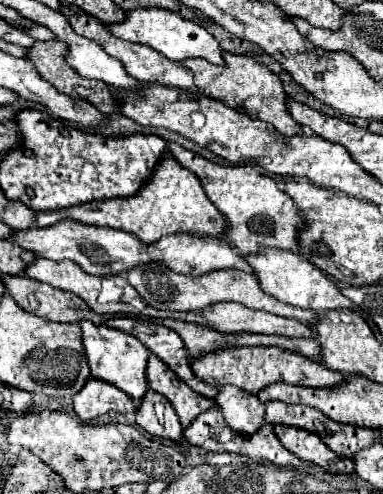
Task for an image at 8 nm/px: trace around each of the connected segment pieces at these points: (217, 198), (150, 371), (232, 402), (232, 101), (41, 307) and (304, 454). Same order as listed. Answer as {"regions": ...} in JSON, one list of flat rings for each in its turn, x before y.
{"regions":[[[167,144,171,154,177,158,181,166,199,176,201,186,207,198,217,206,227,222,225,240,233,246,235,252,259,252,261,248,285,248,297,250,297,232,301,226,301,218,295,210,291,198,275,184,273,178,259,174,255,166,221,166,203,156,181,148,179,144]],[[149,354,149,360,147,360,147,386,159,392,161,396,165,396,173,404,183,428,187,428,201,412,215,408,213,400,201,398,199,394,195,394,155,354]],[[221,386,215,396,225,422,241,434,255,434,263,426,263,404,257,396,239,390,237,386]],[[223,52,223,66,215,66,211,62,203,62,203,60,185,60,181,66,189,68,195,76,195,86,205,92,207,96,225,102,227,106,231,106,233,110,239,110,251,118,259,118,267,124,273,124,281,134,301,134,303,130,299,128,299,124,287,114,287,96,283,92,283,84,281,80,269,72,263,64,259,64,257,60,249,58,249,56,237,56,231,52]],[[3,274,1,278,13,300,23,310,37,314,41,318,53,322,89,320,93,324,103,324,107,320,107,316,93,312,81,298,75,298,75,294,71,292,57,290,53,286,47,286,39,280,31,280,27,276]],[[275,424,275,434,291,454,295,454,301,460,321,466,329,474,351,474,353,472,353,466,347,466,353,460,337,456,313,432,307,432,307,430,295,428,295,426]]]}

